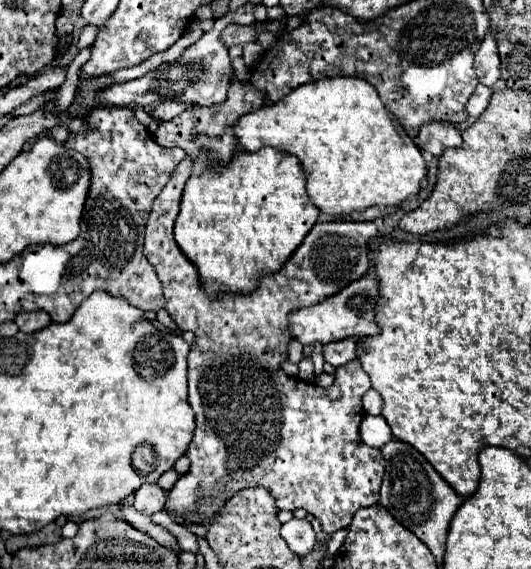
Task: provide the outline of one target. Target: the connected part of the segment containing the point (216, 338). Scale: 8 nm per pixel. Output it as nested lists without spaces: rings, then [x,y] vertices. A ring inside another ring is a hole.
[[[184,158],[152,206],[144,242],[144,256],[154,264],[164,286],[168,314],[182,332],[190,330],[196,334],[192,352],[188,354],[188,404],[196,414],[196,434],[186,454],[192,466],[190,472],[180,476],[168,492],[166,512],[174,514],[182,522],[214,520],[222,512],[226,500],[236,492],[260,486],[266,488],[276,500],[278,510],[292,512],[296,508],[304,508],[320,520],[326,534],[334,534],[336,530],[348,528],[352,516],[360,508],[374,506],[380,498],[380,482],[386,460],[380,450],[374,450],[360,440],[360,422],[364,418],[362,396],[370,390],[370,378],[360,362],[338,367],[334,373],[336,380],[330,388],[310,386],[308,382],[300,382],[298,378],[284,374],[282,364],[288,360],[288,344],[292,338],[288,330],[288,314],[304,306],[312,306],[316,300],[322,302],[338,294],[342,288],[368,272],[370,242],[378,238],[376,224],[352,220],[316,224],[282,270],[262,278],[254,294],[224,294],[220,298],[208,298],[200,286],[198,270],[188,258],[184,258],[172,234],[174,218],[178,216],[180,198],[190,172],[192,158]]]

